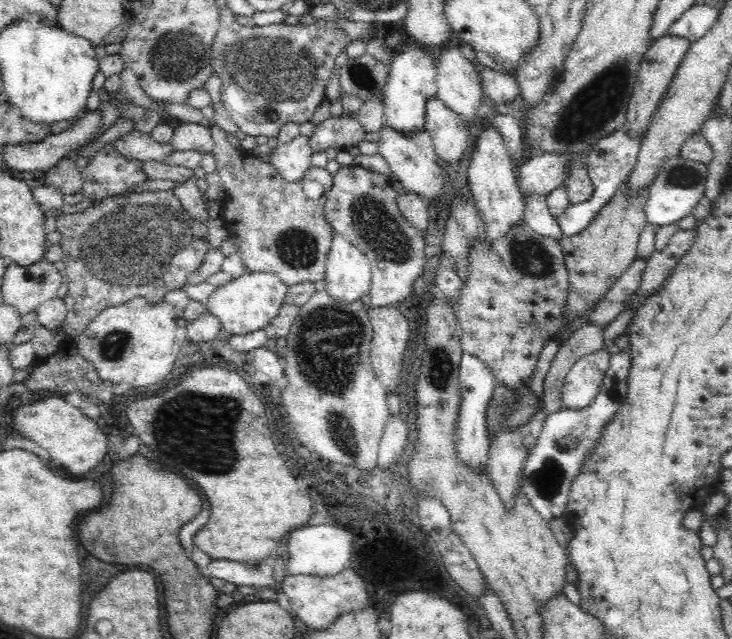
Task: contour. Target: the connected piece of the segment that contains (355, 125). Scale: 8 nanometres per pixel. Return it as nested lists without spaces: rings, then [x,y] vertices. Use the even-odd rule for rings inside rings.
[[[354,114],[331,116],[314,126],[309,136],[309,143],[313,152],[322,152],[326,148],[345,149],[358,144],[364,139],[366,131],[354,117]]]

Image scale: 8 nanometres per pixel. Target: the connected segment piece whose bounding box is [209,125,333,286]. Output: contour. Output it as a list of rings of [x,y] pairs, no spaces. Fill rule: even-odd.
[[[218,125],[209,129],[214,142],[212,153],[216,159],[216,172],[225,190],[225,197],[220,199],[220,218],[226,222],[229,231],[226,242],[235,244],[246,271],[276,274],[286,286],[323,280],[324,266],[333,242],[333,229],[324,217],[332,174],[324,167],[311,165],[300,180],[284,181],[270,163],[246,156],[243,148],[234,147],[228,141],[229,134]],[[307,180],[322,184],[321,197],[306,197],[302,185]]]

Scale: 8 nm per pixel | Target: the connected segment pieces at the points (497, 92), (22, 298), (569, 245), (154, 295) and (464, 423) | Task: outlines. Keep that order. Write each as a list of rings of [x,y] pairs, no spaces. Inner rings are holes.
[[[466,41],[458,42],[461,46],[461,53],[474,65],[476,74],[479,75],[484,92],[488,94],[492,100],[496,100],[499,104],[512,102],[520,92],[520,86],[514,73],[496,72],[487,66],[484,66],[476,56],[475,50]]]
[[[40,260],[30,266],[12,262],[2,278],[3,302],[15,306],[21,315],[28,314],[42,302],[56,297],[62,282],[54,262]]]
[[[624,178],[624,182],[616,188],[614,196],[611,196],[610,200],[605,202],[604,206],[598,210],[598,215],[588,226],[579,234],[576,234],[576,236],[562,236],[562,238],[559,238],[560,245],[562,245],[562,249],[564,250],[564,261],[570,278],[570,290],[567,297],[567,310],[565,310],[564,318],[565,324],[568,324],[574,318],[580,317],[580,314],[588,316],[594,310],[596,303],[608,293],[608,290],[621,278],[624,271],[628,270],[630,264],[634,263],[638,258],[637,246],[640,234],[648,226],[648,220],[643,208],[649,197],[649,188],[650,184],[644,186],[638,194],[631,196],[627,192],[627,178]]]
[[[161,190],[155,192],[143,192],[143,193],[128,193],[119,195],[116,194],[114,197],[104,197],[98,204],[92,204],[89,208],[87,207],[82,212],[75,214],[64,214],[61,213],[55,221],[55,229],[60,233],[60,241],[63,260],[67,266],[67,275],[69,278],[68,292],[63,298],[65,305],[67,306],[67,315],[64,319],[61,328],[66,334],[70,334],[72,337],[78,337],[86,330],[86,327],[92,322],[93,318],[96,318],[100,311],[103,311],[109,306],[118,306],[132,298],[142,297],[149,303],[156,304],[164,301],[164,296],[170,290],[180,289],[187,286],[188,274],[191,274],[200,266],[200,262],[203,262],[204,256],[208,252],[208,226],[204,225],[203,222],[199,222],[193,218],[192,215],[187,214],[184,207],[181,205],[179,198],[173,193],[172,190]]]
[[[463,353],[461,364],[459,366],[459,381],[462,389],[462,398],[455,424],[455,440],[456,452],[458,458],[469,464],[471,468],[483,468],[487,470],[486,452],[488,452],[489,436],[487,433],[487,425],[485,418],[487,417],[487,408],[493,395],[493,388],[496,384],[490,369],[482,360]]]

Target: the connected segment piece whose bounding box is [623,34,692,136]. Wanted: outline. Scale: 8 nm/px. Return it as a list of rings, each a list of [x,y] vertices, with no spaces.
[[[666,34],[653,40],[652,46],[644,52],[643,60],[640,61],[636,82],[634,84],[632,96],[629,98],[627,117],[623,129],[627,136],[634,136],[638,132],[646,133],[652,115],[657,110],[660,102],[664,98],[664,92],[676,74],[684,54],[687,53],[691,40],[675,34]]]

